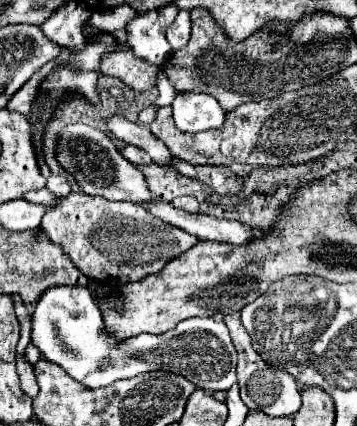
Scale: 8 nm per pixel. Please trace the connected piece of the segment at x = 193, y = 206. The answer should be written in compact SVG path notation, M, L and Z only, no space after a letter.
M177 197L177 199L173 199L173 207L183 209L187 213L197 213L199 211L199 203L197 203L195 197Z

